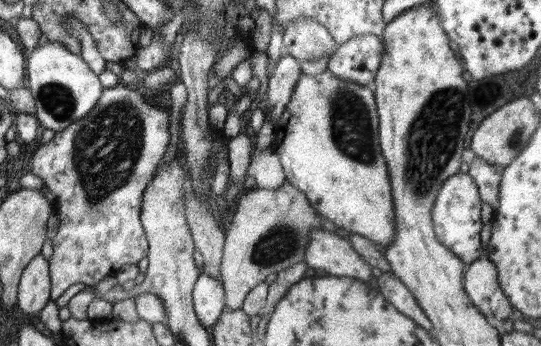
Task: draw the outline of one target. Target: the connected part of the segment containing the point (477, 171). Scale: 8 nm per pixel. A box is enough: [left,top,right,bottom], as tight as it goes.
[467,157,504,211]

